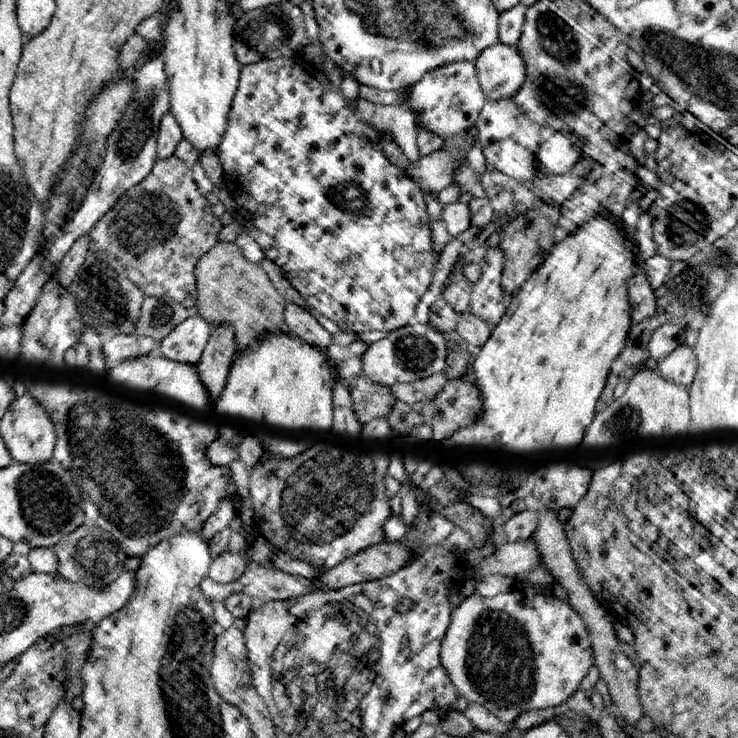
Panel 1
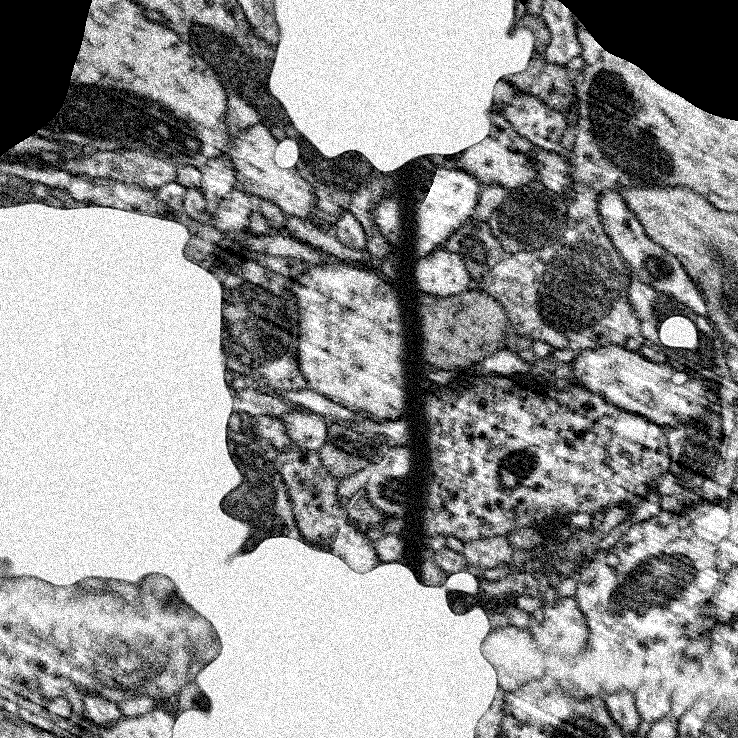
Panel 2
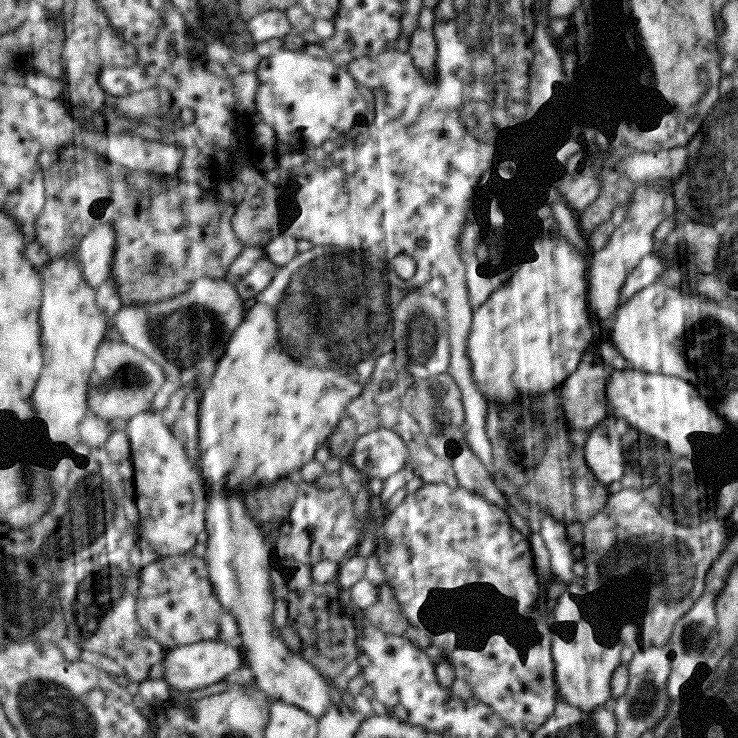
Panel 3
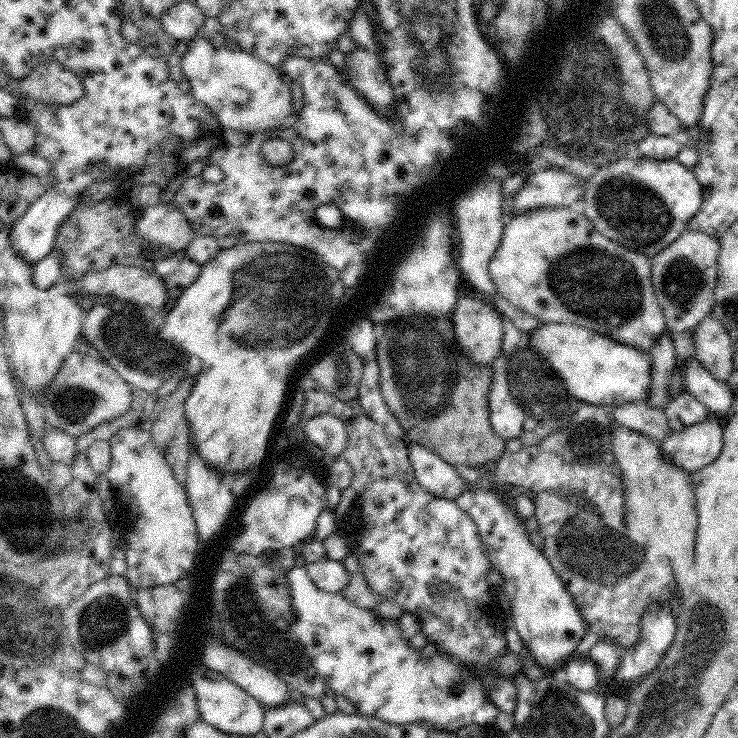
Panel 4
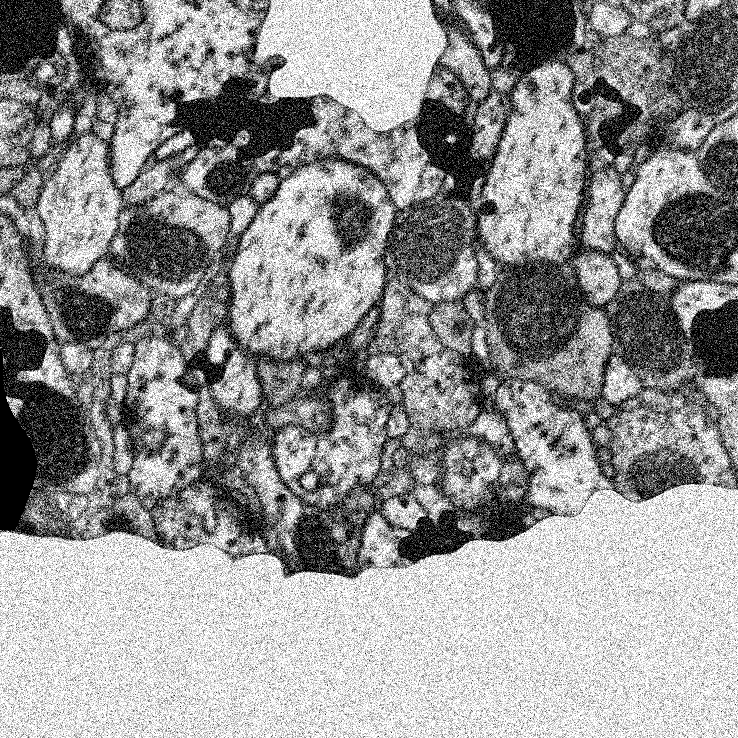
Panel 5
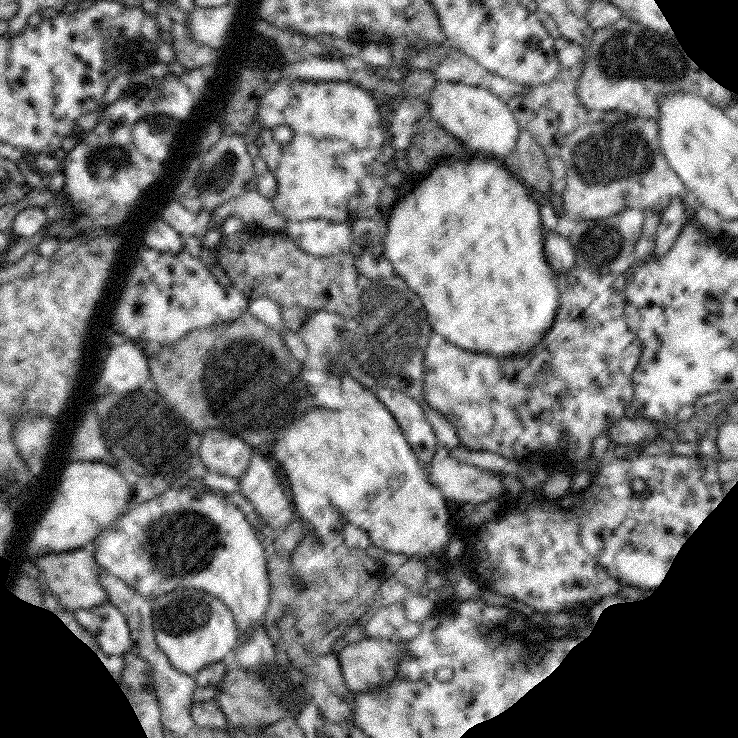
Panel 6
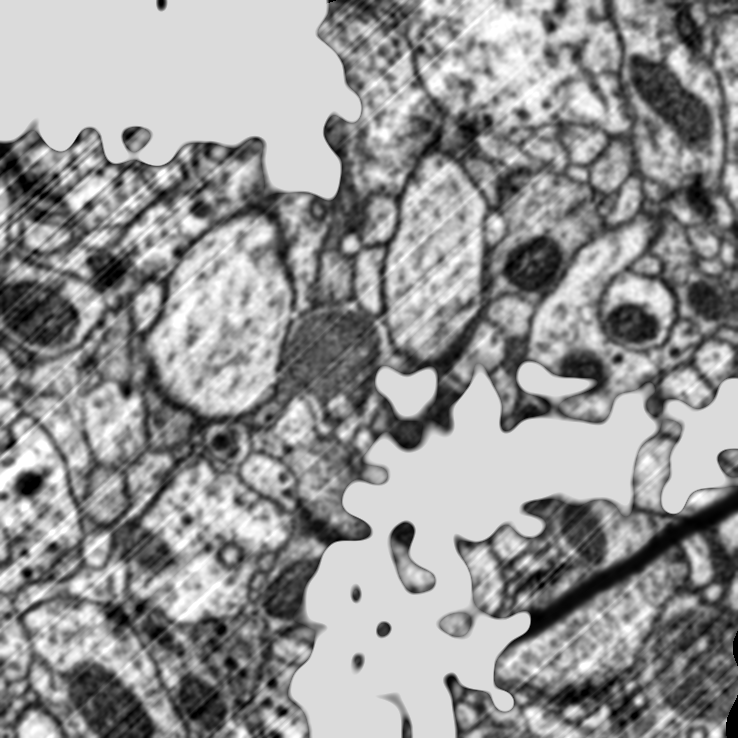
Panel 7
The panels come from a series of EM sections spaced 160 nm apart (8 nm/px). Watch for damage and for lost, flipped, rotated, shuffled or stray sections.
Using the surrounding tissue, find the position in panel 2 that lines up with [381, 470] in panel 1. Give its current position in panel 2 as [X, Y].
[243, 380]

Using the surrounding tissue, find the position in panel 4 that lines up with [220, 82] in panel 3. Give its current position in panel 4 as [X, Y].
[138, 78]

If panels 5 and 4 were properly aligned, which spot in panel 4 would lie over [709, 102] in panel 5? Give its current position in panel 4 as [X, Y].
[592, 144]

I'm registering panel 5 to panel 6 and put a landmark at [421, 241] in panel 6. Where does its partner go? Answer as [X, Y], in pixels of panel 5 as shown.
[348, 284]

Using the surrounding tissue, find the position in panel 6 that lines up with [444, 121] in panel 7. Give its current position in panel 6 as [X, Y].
[469, 582]

